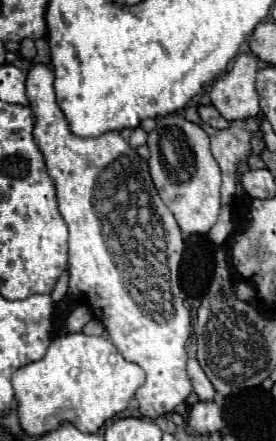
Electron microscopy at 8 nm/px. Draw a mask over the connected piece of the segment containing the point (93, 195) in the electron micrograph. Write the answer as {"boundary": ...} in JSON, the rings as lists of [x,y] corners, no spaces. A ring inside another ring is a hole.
{"boundary":[[[34,64],[28,70],[26,94],[36,118],[34,140],[56,182],[58,210],[70,232],[68,292],[88,298],[90,310],[102,320],[118,352],[146,372],[146,382],[136,392],[142,416],[152,420],[166,416],[192,392],[184,348],[192,326],[190,310],[184,306],[186,294],[178,280],[184,250],[182,232],[158,196],[148,164],[120,132],[80,138],[70,130],[56,102],[52,66]]]}

